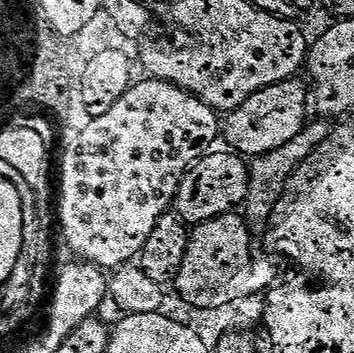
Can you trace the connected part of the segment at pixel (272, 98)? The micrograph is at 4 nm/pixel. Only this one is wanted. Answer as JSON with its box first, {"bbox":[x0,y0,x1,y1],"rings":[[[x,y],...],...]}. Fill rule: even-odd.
{"bbox":[222,78,310,158],"rings":[[[300,78],[283,80],[274,86],[266,86],[258,90],[242,106],[227,113],[222,120],[222,140],[225,140],[231,151],[245,157],[255,158],[270,150],[278,150],[278,146],[286,146],[290,138],[294,138],[304,129],[310,112],[310,88]]]}

